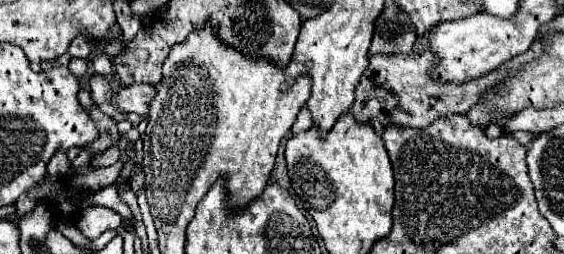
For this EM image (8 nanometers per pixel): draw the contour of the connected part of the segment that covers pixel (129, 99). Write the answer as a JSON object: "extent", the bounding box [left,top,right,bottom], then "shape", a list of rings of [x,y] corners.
{"extent":[116,83,156,115],"shape":[[[134,83],[130,87],[124,87],[116,95],[116,105],[118,111],[122,113],[138,113],[138,115],[148,115],[148,103],[156,95],[154,85],[146,83]]]}

